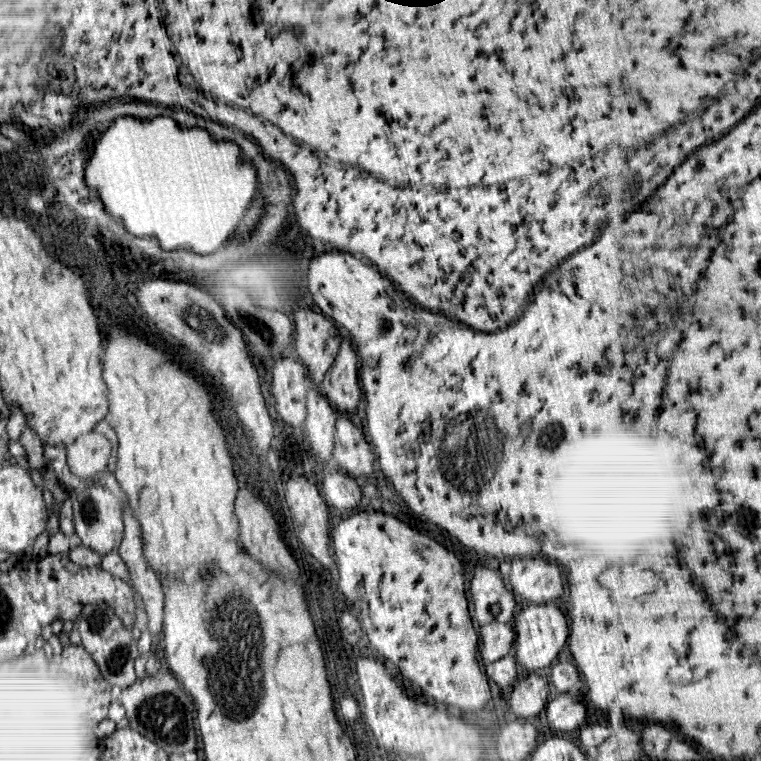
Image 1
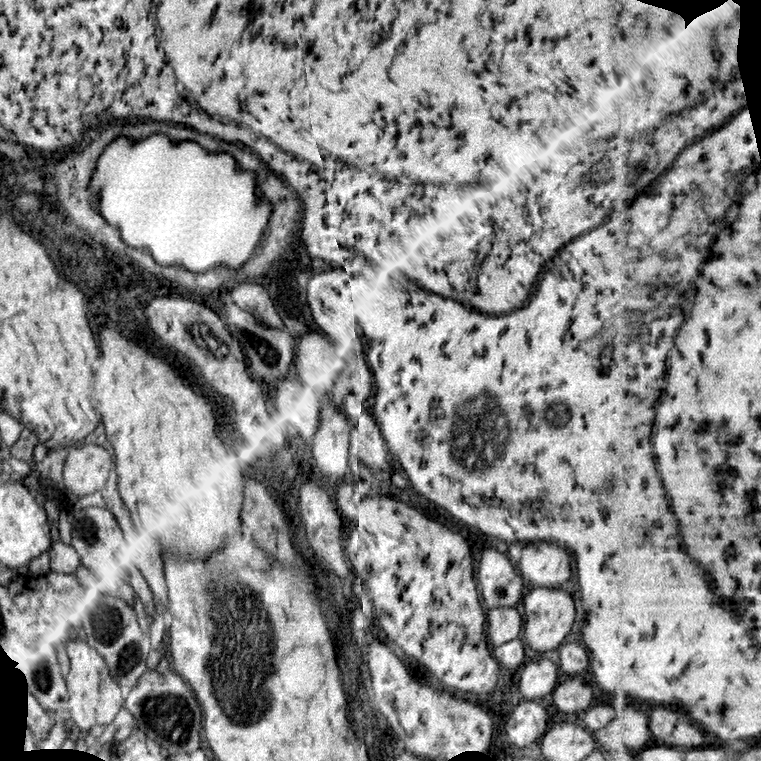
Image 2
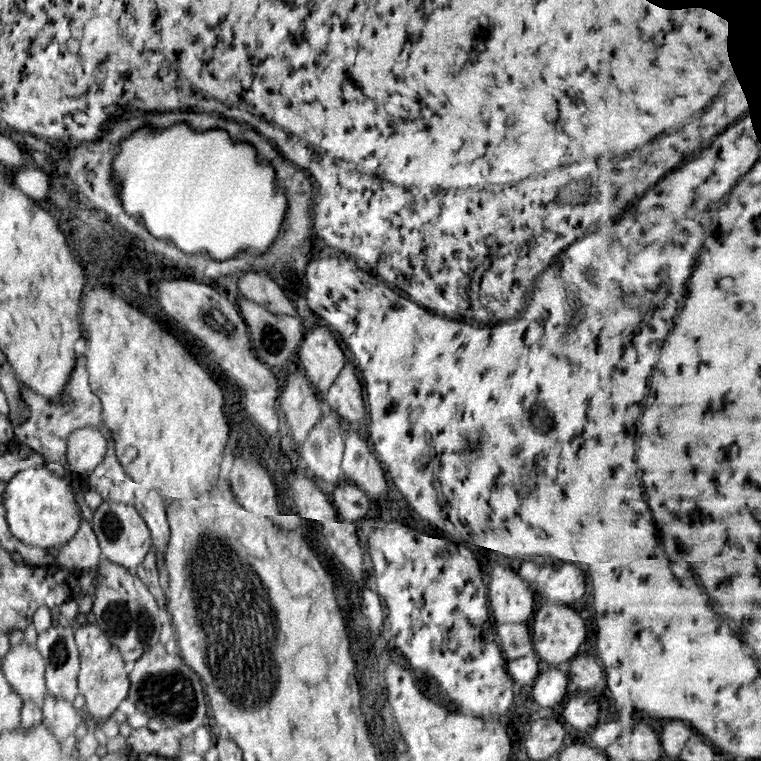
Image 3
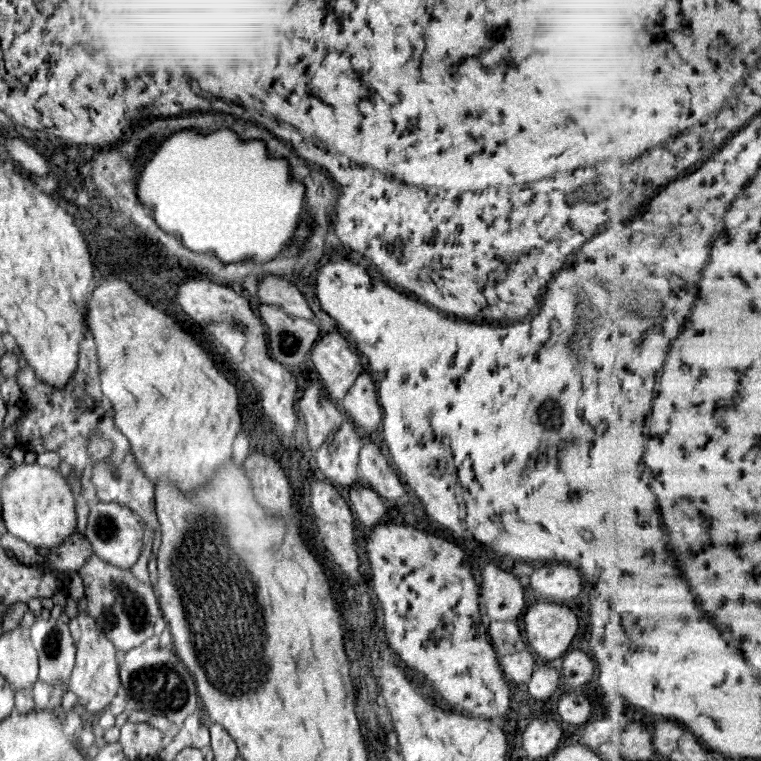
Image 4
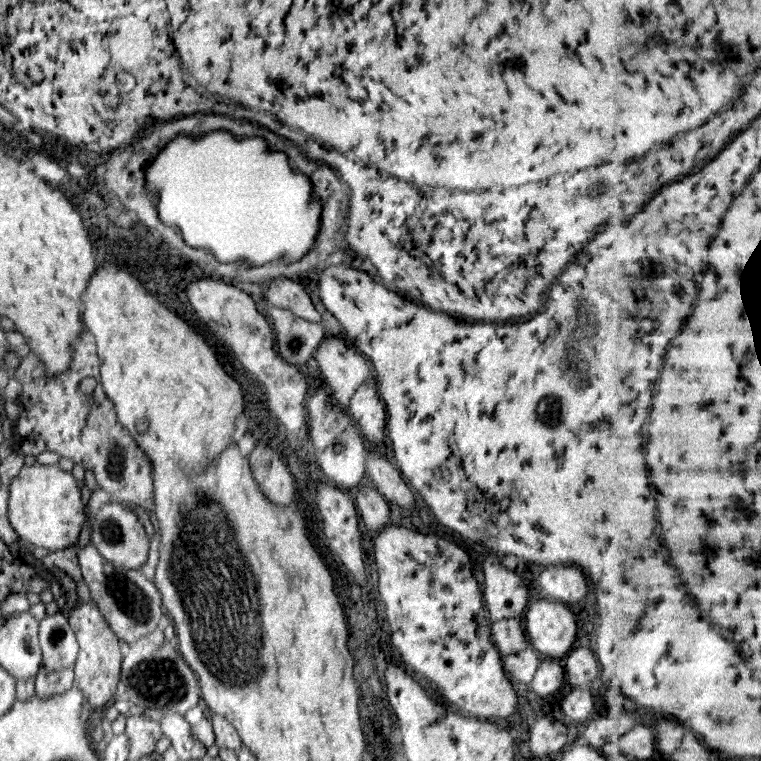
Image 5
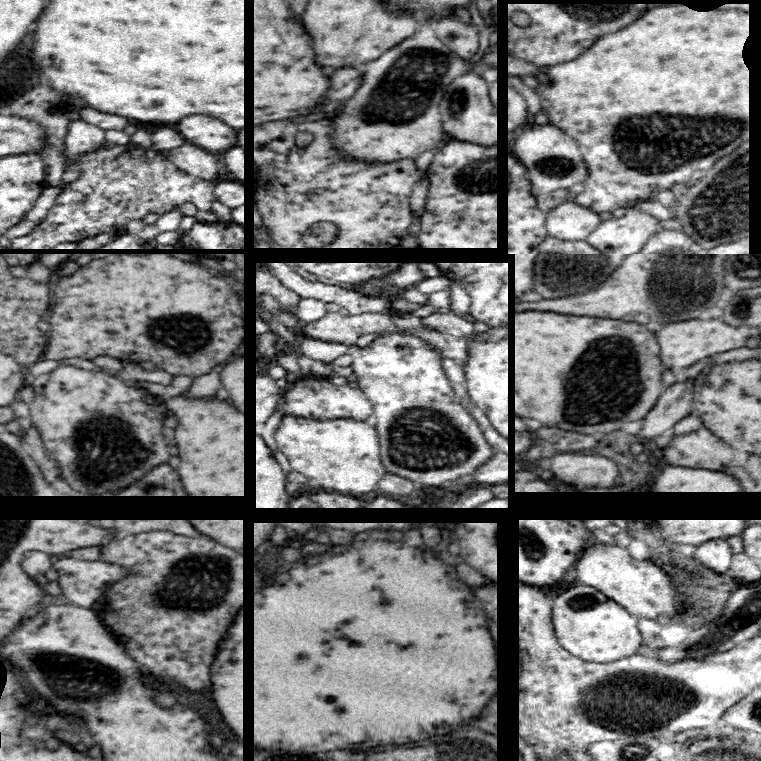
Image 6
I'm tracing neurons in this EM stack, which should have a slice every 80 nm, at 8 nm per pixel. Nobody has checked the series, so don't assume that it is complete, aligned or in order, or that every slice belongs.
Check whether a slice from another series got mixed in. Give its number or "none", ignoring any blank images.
6

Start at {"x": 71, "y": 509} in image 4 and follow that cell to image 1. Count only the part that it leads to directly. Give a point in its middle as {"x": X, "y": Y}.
{"x": 11, "y": 510}

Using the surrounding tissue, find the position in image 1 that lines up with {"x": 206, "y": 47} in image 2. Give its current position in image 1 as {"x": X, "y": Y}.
{"x": 211, "y": 31}

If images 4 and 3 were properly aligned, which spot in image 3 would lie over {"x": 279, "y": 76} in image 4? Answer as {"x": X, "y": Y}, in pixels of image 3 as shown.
{"x": 269, "y": 75}

